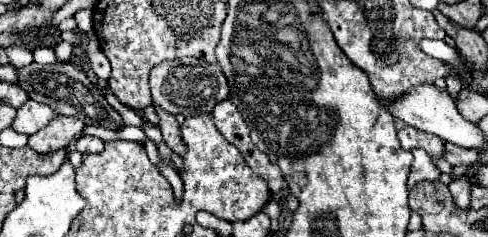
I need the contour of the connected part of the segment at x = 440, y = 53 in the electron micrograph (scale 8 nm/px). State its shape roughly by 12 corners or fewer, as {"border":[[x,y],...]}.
{"border":[[443,40],[419,42],[419,50],[447,62],[449,66],[469,70],[455,48]]}

